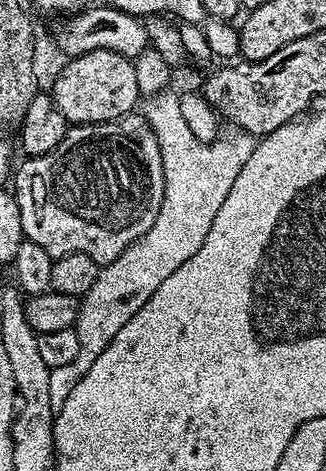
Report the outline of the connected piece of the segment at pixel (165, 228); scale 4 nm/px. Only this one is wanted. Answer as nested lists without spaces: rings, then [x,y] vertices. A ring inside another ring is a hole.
[[[174,90],[157,92],[145,101],[144,115],[156,134],[156,142],[160,146],[160,162],[164,170],[164,198],[160,202],[160,214],[156,214],[156,222],[120,258],[101,265],[96,282],[92,282],[92,290],[81,297],[78,306],[78,320],[74,324],[74,333],[80,338],[80,354],[68,362],[68,366],[56,366],[50,369],[48,378],[48,398],[52,398],[52,406],[58,409],[64,406],[64,398],[88,374],[92,362],[104,354],[104,350],[120,334],[124,322],[156,294],[160,282],[168,278],[168,274],[180,270],[200,246],[204,246],[204,238],[208,238],[208,230],[212,230],[212,222],[228,192],[232,190],[232,182],[236,182],[236,174],[244,170],[244,162],[252,158],[256,140],[249,132],[230,130],[212,142],[204,142],[188,130],[188,122],[184,122],[184,114],[180,114],[179,93]]]

